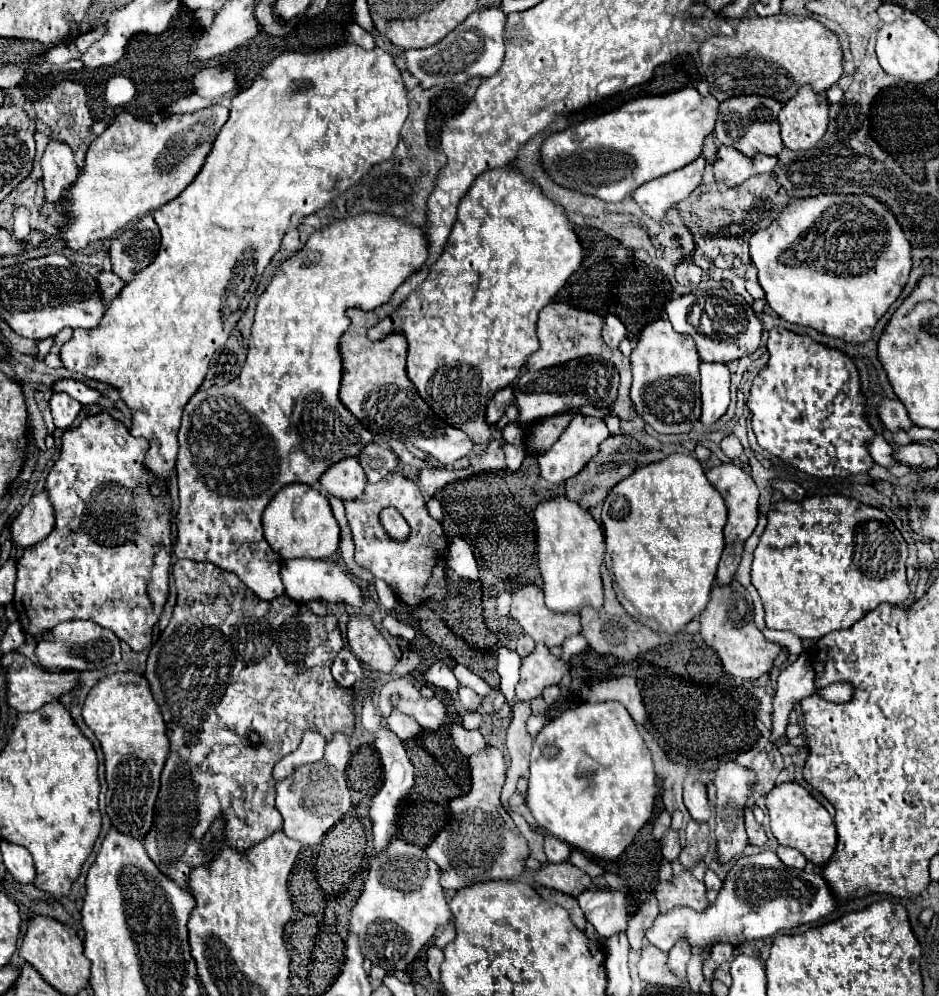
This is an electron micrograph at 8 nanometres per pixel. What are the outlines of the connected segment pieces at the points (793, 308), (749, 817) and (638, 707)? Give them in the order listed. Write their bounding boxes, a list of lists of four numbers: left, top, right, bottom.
[[750,194,912,344],[744,806,766,846],[582,676,648,726]]

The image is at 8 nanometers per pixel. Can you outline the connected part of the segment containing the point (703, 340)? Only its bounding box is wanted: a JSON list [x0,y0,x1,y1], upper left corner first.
[664,288,762,362]

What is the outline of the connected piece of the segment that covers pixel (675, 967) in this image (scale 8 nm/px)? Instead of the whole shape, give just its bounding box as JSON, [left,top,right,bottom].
[668,940,690,980]

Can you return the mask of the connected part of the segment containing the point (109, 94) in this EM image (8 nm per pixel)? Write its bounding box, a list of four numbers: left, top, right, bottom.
[104,76,136,106]

